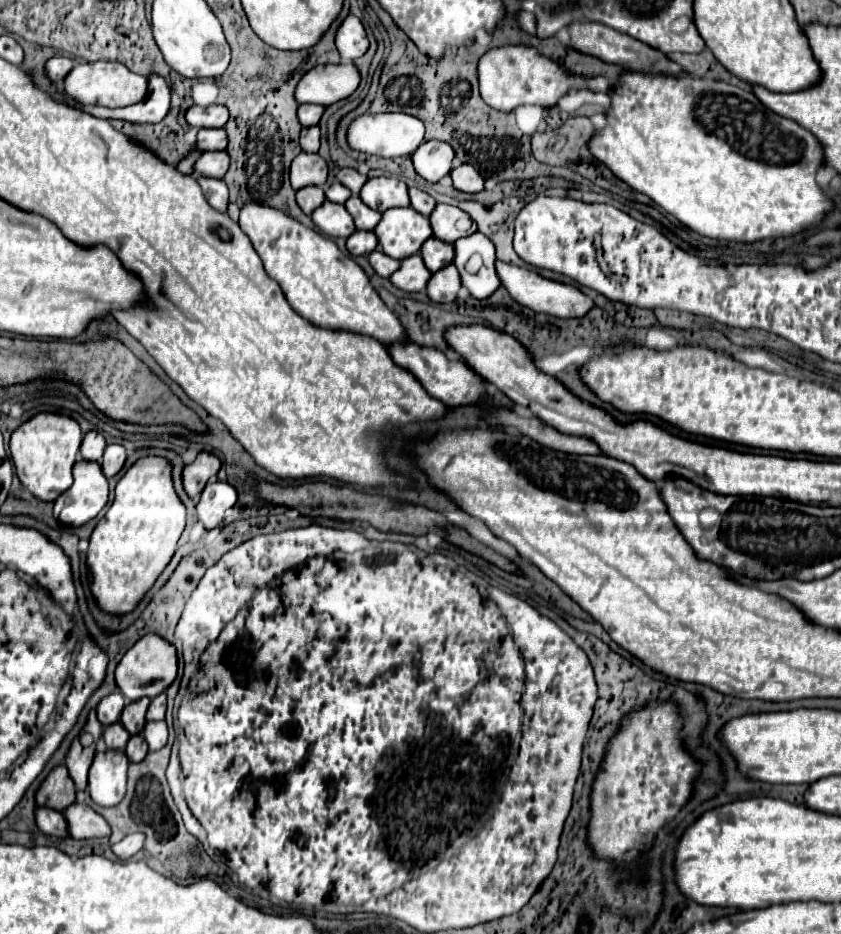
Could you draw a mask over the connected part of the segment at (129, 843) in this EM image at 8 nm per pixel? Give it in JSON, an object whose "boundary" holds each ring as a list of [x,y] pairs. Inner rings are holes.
{"boundary":[[[132,833],[132,835],[124,837],[122,841],[114,843],[114,845],[112,845],[112,851],[116,853],[118,859],[126,861],[126,859],[130,859],[132,855],[136,855],[136,853],[144,847],[144,841],[146,841],[144,833]]]}

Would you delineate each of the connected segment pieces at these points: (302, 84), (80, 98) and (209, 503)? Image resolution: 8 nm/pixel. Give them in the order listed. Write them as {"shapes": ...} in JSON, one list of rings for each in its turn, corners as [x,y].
{"shapes":[[[[316,65],[308,73],[302,75],[294,89],[294,99],[298,105],[314,103],[314,105],[332,105],[340,99],[346,99],[356,91],[360,83],[358,69],[348,65]]],[[[108,61],[80,63],[62,79],[62,93],[68,101],[76,101],[80,105],[102,105],[110,109],[142,101],[146,97],[146,87],[148,87],[146,77],[132,73],[130,69],[126,69],[126,65],[108,63]]],[[[226,481],[208,483],[202,491],[200,503],[196,505],[196,515],[206,529],[214,529],[236,503],[236,489]]]]}

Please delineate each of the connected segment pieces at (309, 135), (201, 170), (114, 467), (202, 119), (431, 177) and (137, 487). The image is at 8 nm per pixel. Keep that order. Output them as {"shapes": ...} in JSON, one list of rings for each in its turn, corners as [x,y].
{"shapes":[[[[306,127],[300,133],[300,147],[306,153],[318,153],[320,147],[320,129],[318,127]]],[[[226,151],[202,153],[194,163],[194,177],[222,179],[224,173],[228,171],[228,163],[230,163],[230,157]]],[[[112,443],[112,445],[106,445],[104,449],[104,455],[102,455],[102,471],[106,477],[112,477],[116,475],[122,465],[126,461],[126,449],[118,443]]],[[[210,105],[210,107],[190,107],[186,111],[186,123],[198,129],[212,129],[224,127],[228,121],[228,109],[224,105]]],[[[426,141],[412,155],[416,173],[430,183],[436,183],[438,179],[450,173],[452,159],[454,159],[454,149],[442,141]]],[[[156,455],[140,457],[118,481],[104,521],[90,535],[86,563],[100,609],[116,615],[132,611],[172,559],[184,527],[186,507],[172,483],[172,463]]]]}

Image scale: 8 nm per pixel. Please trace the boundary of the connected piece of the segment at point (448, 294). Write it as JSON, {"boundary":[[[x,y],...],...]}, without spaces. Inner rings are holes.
{"boundary":[[[454,265],[442,267],[440,271],[432,273],[432,279],[426,285],[426,293],[436,303],[450,303],[456,299],[456,293],[460,289],[460,275]]]}

